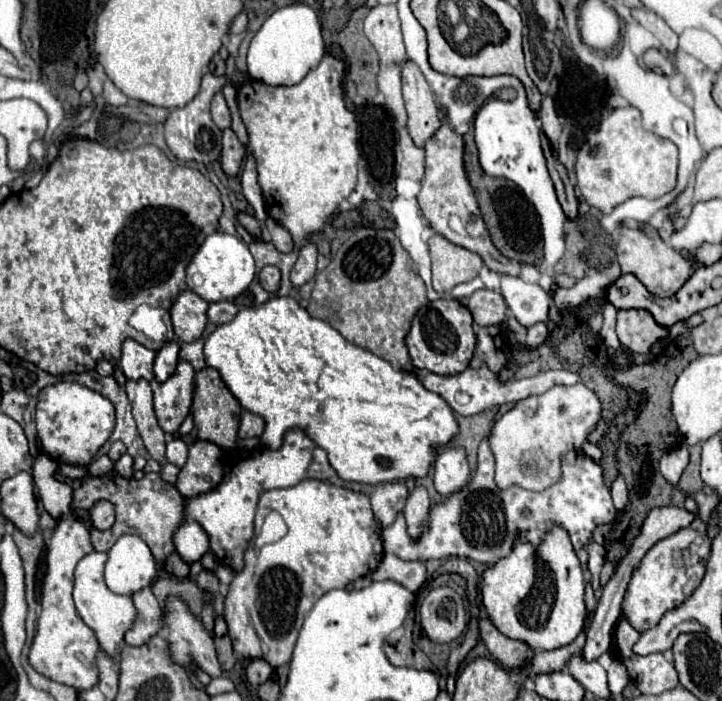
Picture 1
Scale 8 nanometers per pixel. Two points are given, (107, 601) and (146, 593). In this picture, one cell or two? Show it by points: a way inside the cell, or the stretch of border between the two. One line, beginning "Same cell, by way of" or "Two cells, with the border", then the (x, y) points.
Two cells, with the border (124, 641), (126, 633), (134, 625), (135, 616), (138, 616), (132, 596)

